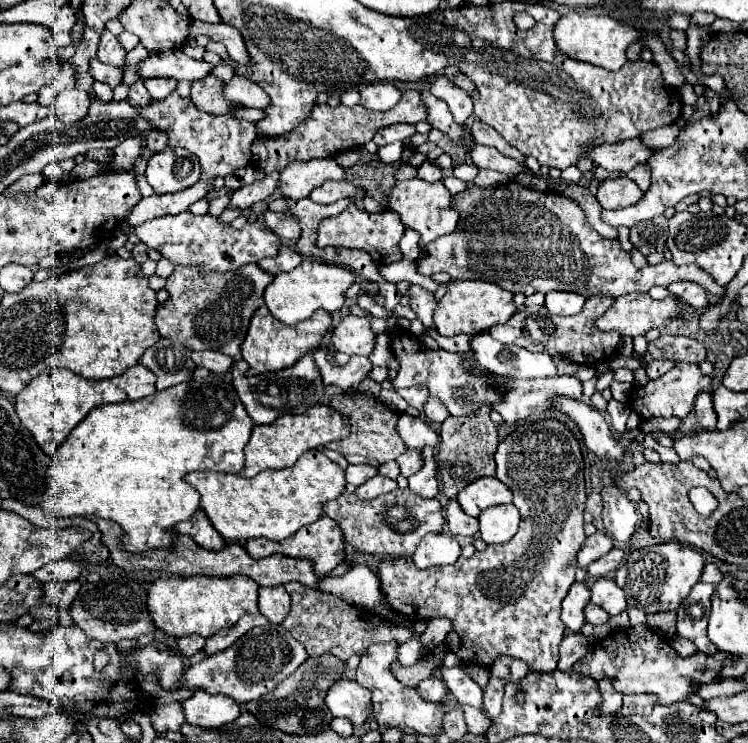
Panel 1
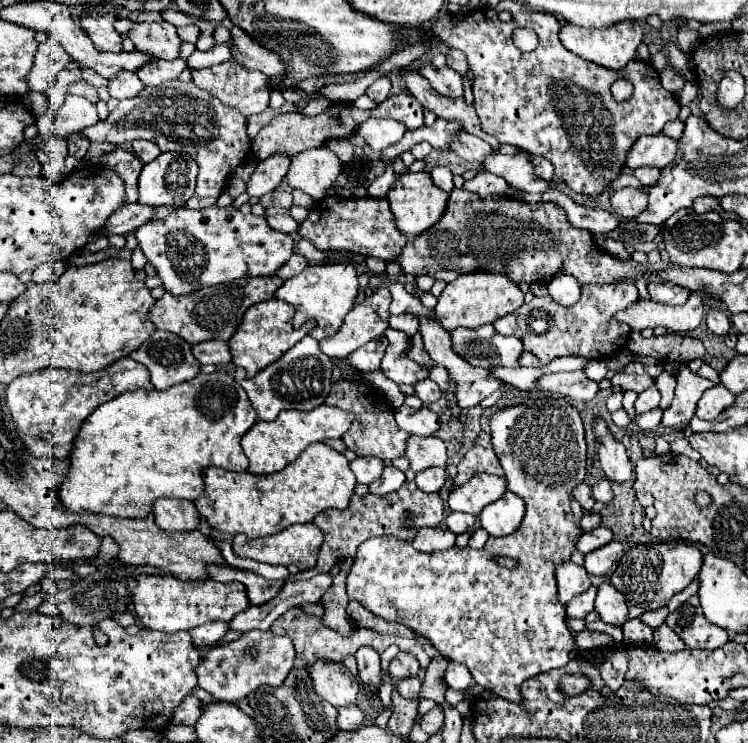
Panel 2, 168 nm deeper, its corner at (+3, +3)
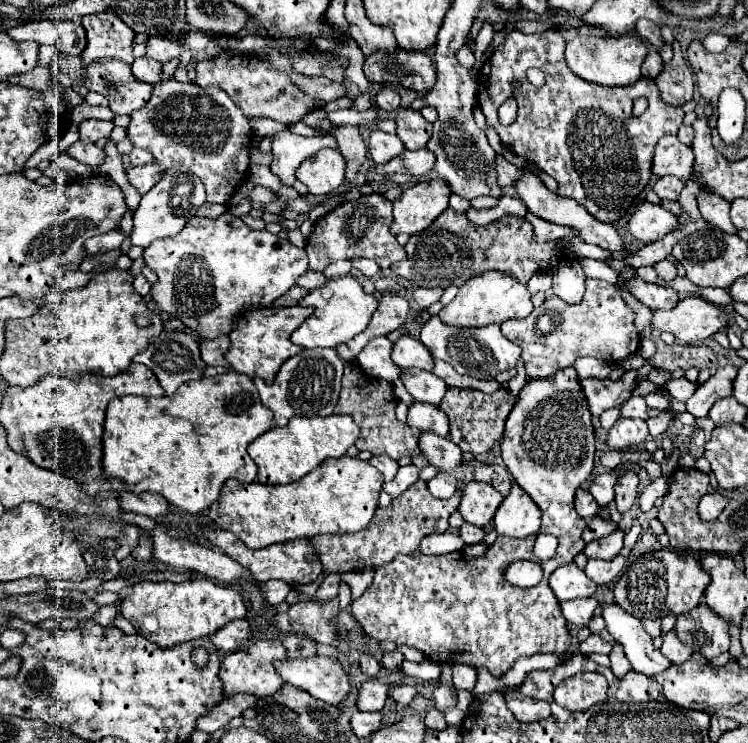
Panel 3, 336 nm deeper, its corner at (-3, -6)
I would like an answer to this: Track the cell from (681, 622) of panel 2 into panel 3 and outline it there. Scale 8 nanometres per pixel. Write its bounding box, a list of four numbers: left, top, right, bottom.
[674,604,730,658]

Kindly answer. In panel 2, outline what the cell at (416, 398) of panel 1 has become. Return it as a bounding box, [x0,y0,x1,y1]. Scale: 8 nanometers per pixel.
[380,329,428,385]

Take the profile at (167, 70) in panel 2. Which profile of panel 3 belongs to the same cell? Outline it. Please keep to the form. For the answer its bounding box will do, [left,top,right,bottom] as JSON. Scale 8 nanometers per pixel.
[132,56,162,84]

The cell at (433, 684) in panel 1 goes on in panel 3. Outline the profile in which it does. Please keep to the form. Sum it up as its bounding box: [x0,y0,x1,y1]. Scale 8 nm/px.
[390,684,416,706]

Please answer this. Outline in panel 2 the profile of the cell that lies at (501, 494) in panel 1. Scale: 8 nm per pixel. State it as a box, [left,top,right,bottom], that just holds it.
[448,473,506,515]

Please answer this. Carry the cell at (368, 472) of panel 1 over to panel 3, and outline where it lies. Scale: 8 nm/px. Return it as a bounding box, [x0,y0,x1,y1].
[368,456,398,482]

